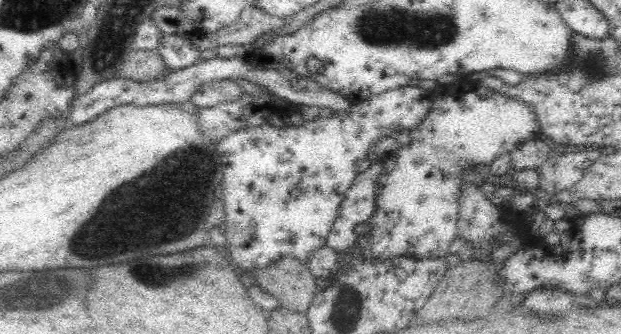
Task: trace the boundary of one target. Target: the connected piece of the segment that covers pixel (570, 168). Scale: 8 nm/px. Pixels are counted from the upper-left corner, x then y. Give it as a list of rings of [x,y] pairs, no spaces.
[[[600,146],[556,153],[537,169],[538,188],[550,196],[574,186],[605,150]]]

